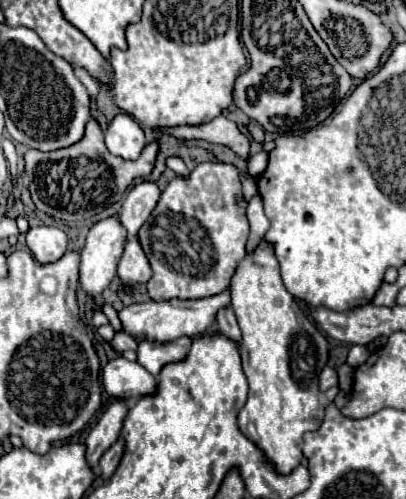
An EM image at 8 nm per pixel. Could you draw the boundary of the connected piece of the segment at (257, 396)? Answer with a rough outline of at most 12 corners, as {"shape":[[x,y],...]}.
{"shape":[[270,245],[232,309],[250,385],[238,427],[276,473],[300,465],[330,347]]}

